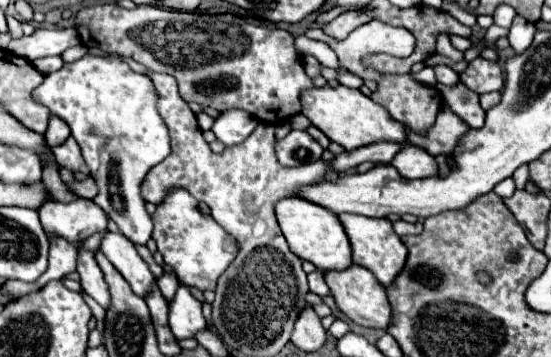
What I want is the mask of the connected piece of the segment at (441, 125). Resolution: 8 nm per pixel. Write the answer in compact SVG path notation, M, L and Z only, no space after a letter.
M444 103L444 109L440 111L438 119L432 127L428 127L428 131L422 133L414 133L408 125L406 125L406 141L414 147L420 147L424 151L428 151L430 155L450 155L452 149L456 147L460 135L464 135L464 131L468 131L466 123L462 123L462 119L448 111L448 107Z

